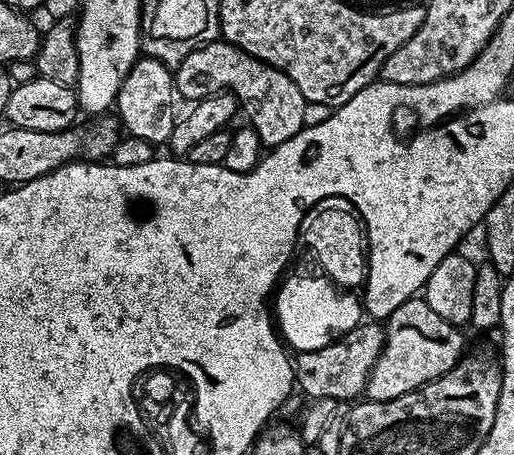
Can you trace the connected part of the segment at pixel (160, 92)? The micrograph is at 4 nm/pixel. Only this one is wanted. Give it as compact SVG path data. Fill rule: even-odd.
M141 56L136 59L136 63L122 80L122 88L116 97L114 110L121 127L131 137L153 144L164 144L167 143L170 132L174 132L174 124L178 117L178 111L172 107L175 102L178 102L176 80L169 63Z

